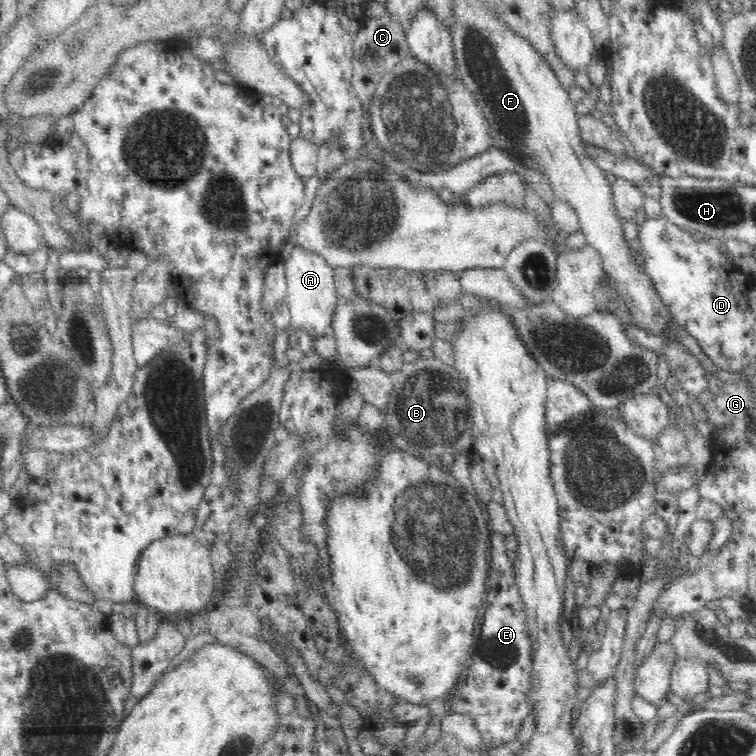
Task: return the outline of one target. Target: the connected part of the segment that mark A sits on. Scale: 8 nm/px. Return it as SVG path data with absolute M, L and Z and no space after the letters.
M300 246L286 248L282 263L288 296L284 301L290 310L291 325L312 337L331 332L334 306L339 297L332 282L331 266L318 253Z

